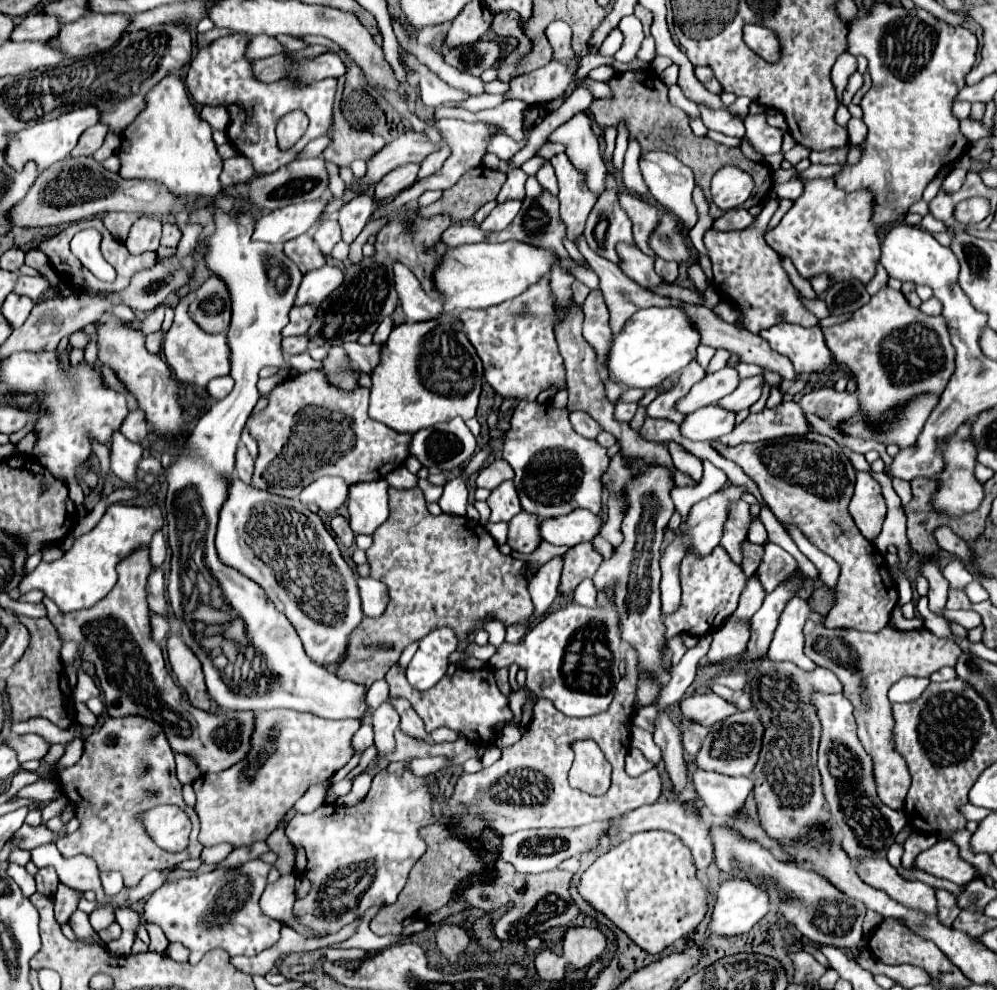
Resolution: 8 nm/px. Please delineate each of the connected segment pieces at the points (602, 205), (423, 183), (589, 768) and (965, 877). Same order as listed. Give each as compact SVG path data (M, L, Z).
M610 173L606 179L606 191L602 197L598 197L590 221L586 223L586 243L592 251L596 251L600 257L620 265L620 255L616 253L618 243L630 243L634 245L632 239L632 229L630 229L630 219L626 217L626 211L618 205L618 191L616 191L616 181L614 175Z
M438 119L438 121L434 123L434 127L436 127L438 133L444 137L446 147L450 147L450 151L452 151L452 155L444 161L444 167L442 167L440 171L436 171L434 175L416 181L414 185L410 185L408 189L404 189L402 193L398 193L392 201L386 201L380 209L376 209L376 211L372 213L370 219L380 219L380 217L390 215L394 209L400 209L400 207L404 207L406 203L416 201L416 199L418 199L424 191L428 191L428 189L440 189L440 191L442 191L442 189L448 189L450 185L454 185L466 171L470 171L470 169L474 169L474 167L480 165L480 161L482 161L482 157L484 157L484 153L486 153L486 139L488 139L488 137L492 135L492 131L494 131L494 127L490 127L490 125L486 125L486 123L466 123L466 121L460 121L460 119Z
M590 739L574 741L572 751L574 751L574 763L568 773L570 785L586 791L590 795L602 795L602 791L606 791L610 787L610 763L602 757L602 751L598 749L598 745L594 745L594 741L590 741Z
M938 841L930 849L918 853L912 867L916 871L924 871L932 877L946 879L962 887L976 877L974 867L958 857L958 847L950 841L942 841L942 843Z

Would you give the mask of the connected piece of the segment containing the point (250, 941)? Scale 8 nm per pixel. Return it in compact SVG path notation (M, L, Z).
M254 859L236 869L238 879L234 879L234 869L212 869L192 879L164 883L144 903L142 919L144 923L158 925L168 943L182 943L190 951L190 963L198 963L204 953L216 947L224 949L230 957L254 957L276 945L280 939L282 925L258 911L258 899L266 887L270 867L272 865Z

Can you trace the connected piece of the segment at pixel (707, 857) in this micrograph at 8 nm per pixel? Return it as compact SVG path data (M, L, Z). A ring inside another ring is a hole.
M664 799L664 801L656 801L652 805L642 805L638 809L632 809L626 815L614 819L612 825L610 825L610 829L606 831L606 837L614 837L614 835L634 835L634 833L650 831L650 829L670 831L670 833L678 835L692 849L694 867L698 871L704 871L704 869L708 869L708 865L712 865L710 837L706 837L708 825L702 821L702 817L698 817L698 809L686 809L686 805L678 805L678 801L674 801L674 799Z

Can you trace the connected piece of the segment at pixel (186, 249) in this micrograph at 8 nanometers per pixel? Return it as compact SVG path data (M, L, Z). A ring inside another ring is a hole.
M178 213L174 215L176 217L176 223L178 227L182 229L182 239L178 243L178 257L184 257L188 255L196 243L200 241L202 237L202 225L194 225L194 223L188 223L188 213Z

